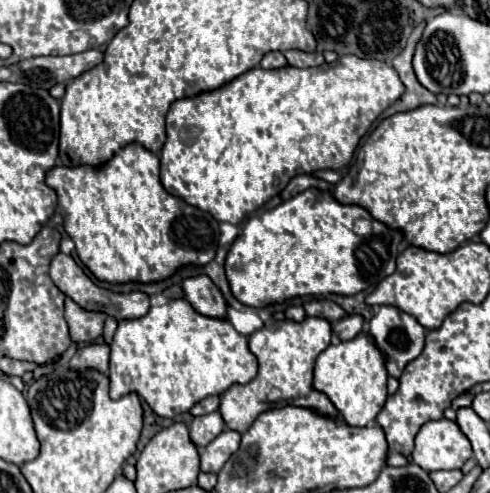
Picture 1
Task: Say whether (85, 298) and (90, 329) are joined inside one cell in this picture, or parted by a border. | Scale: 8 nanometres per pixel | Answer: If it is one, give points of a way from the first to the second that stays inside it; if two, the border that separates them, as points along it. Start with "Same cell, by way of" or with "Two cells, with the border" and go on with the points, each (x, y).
Two cells, with the border (66, 297), (73, 299), (85, 311), (101, 312), (105, 313), (106, 316)

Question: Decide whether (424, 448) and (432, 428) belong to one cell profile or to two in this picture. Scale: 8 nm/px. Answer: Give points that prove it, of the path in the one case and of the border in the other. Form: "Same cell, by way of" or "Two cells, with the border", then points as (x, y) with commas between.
Same cell, by way of (432, 439)

